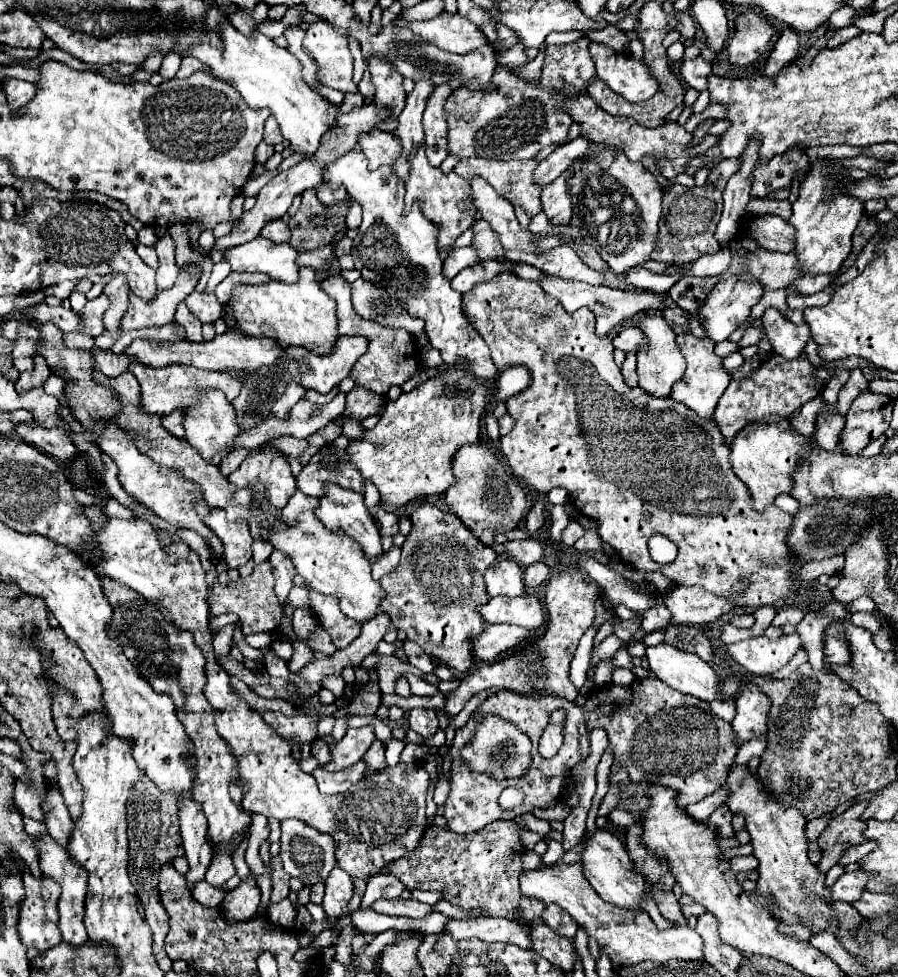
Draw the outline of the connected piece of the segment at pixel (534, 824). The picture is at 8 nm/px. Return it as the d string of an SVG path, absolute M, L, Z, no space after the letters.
M532 813L520 815L520 817L516 817L514 821L522 821L522 825L526 825L530 831L534 831L534 833L538 833L538 835L542 835L542 837L546 837L546 835L552 831L552 827L550 827L548 821L544 821L544 819L536 819Z

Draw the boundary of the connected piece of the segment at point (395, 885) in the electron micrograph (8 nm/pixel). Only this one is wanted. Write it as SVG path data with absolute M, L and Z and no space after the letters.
M375 875L370 878L359 909L369 908L374 901L380 898L399 898L405 887L393 875Z

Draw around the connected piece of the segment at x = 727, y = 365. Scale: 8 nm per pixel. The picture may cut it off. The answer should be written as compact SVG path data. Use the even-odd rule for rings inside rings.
M732 353L732 355L728 355L728 357L722 359L722 367L724 367L728 373L736 371L742 363L744 363L744 357L742 357L740 353Z

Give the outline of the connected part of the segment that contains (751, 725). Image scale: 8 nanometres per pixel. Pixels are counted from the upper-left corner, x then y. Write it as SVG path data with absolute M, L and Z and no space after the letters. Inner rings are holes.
M748 681L742 685L740 693L736 695L736 717L732 721L732 729L738 735L738 745L760 737L766 731L766 721L770 713L770 699L758 691L758 685Z

